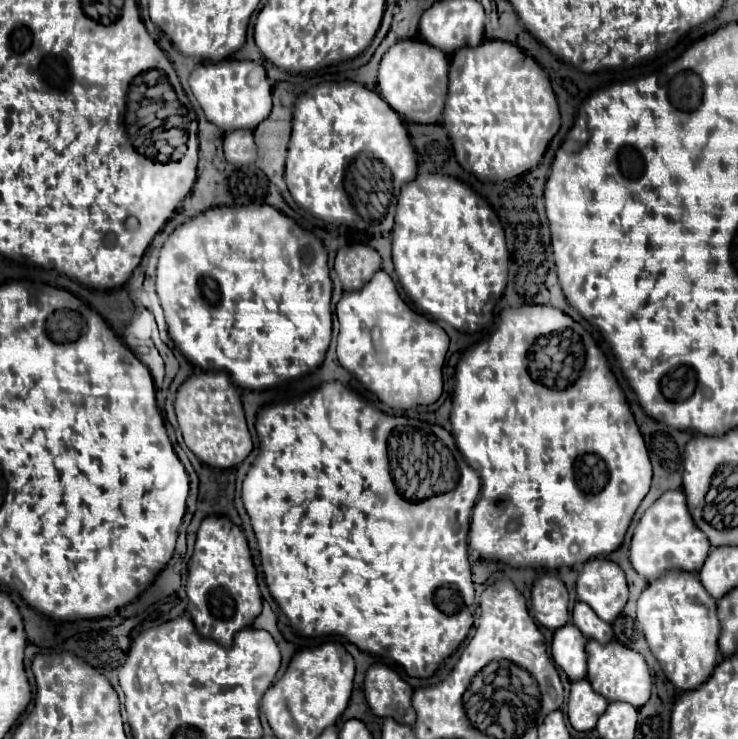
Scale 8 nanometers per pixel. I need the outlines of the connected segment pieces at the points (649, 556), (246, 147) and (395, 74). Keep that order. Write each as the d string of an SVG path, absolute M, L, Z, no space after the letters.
M676 489L676 491L666 491L642 515L630 543L630 561L632 567L642 577L654 581L668 569L684 569L690 573L698 573L708 557L708 551L710 551L710 541L706 539L706 535L702 535L702 531L698 531L698 527L694 527L694 521L690 519L686 507L686 497L680 489Z
M238 129L224 135L224 155L228 163L250 165L256 159L256 145L250 129Z
M402 39L392 45L378 69L375 91L398 111L406 121L436 123L442 115L442 107L448 91L448 59L436 47L430 47L422 39Z

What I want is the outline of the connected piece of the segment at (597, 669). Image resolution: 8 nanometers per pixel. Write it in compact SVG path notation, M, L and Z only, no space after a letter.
M590 639L586 643L585 651L588 655L586 679L590 679L590 685L594 687L594 691L604 695L608 701L626 701L638 709L642 705L646 705L646 701L650 699L652 675L650 675L650 669L646 665L644 657L638 651L622 645L620 641L598 643L594 639Z

